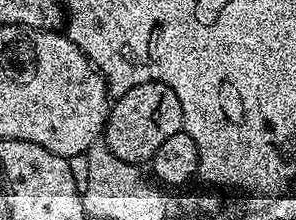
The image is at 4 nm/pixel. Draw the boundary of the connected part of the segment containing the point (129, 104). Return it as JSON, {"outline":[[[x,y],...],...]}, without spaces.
{"outline":[[[145,82],[139,86],[133,86],[128,92],[117,95],[113,99],[109,114],[106,115],[106,124],[104,127],[104,145],[116,156],[125,162],[135,164],[149,163],[154,157],[156,148],[168,140],[168,136],[176,136],[183,133],[182,128],[182,109],[180,100],[176,100],[176,92],[168,88],[168,84],[163,82]]]}

